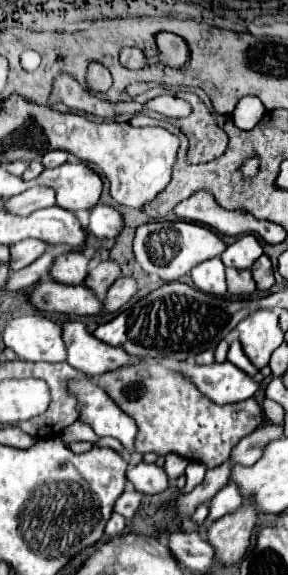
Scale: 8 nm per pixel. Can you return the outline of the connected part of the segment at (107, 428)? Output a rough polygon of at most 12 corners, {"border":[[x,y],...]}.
{"border":[[89,377],[67,381],[81,423],[135,451],[135,421]]}

